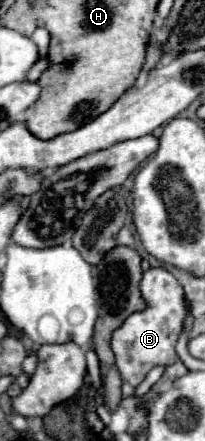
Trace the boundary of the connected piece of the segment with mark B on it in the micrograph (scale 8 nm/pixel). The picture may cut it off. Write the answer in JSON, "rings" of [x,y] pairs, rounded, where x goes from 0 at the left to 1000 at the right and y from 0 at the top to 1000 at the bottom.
{"rings":[[[790,603],[732,608],[702,617],[683,658],[722,685],[722,698],[673,712],[624,717],[605,726],[605,735],[546,762],[546,798],[566,803],[566,830],[576,830],[605,866],[634,866],[644,875],[673,875],[751,830],[771,830],[771,825],[829,830],[868,816],[849,785],[878,762],[888,735],[898,735],[898,707],[907,707],[888,649]]]}

